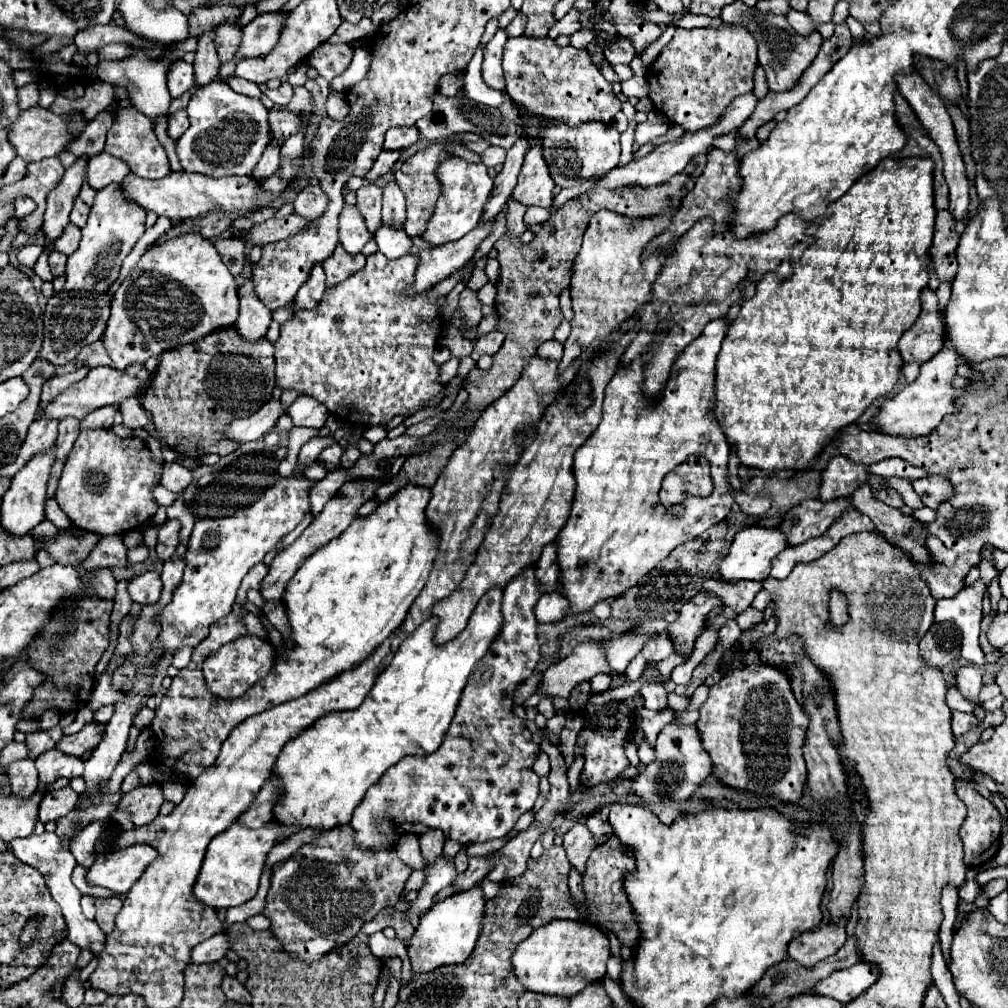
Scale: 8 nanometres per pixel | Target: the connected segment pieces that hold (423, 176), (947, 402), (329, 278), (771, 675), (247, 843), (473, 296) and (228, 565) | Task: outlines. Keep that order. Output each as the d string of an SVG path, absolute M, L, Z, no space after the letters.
M436 142L436 144L430 144L422 150L418 150L414 156L410 156L408 160L402 162L402 166L396 170L396 182L400 186L400 190L404 192L406 196L406 208L408 208L408 216L406 216L406 222L404 222L404 230L410 234L410 236L422 236L428 220L432 218L432 212L436 210L436 200L440 198L440 180L436 176L436 168L440 166L440 162L444 162L446 158L452 158L454 154L450 152L452 146L460 146L464 142Z
M942 348L928 364L922 364L920 376L910 382L902 392L892 396L890 400L884 402L880 408L878 416L872 420L876 426L880 426L882 432L892 434L892 436L922 436L930 434L940 420L946 414L956 414L958 404L954 396L954 378L956 378L956 364L954 364L954 352L950 348Z
M338 244L338 248L334 248L332 256L322 264L326 270L326 286L334 286L334 284L346 280L350 274L364 268L364 264L366 264L364 254L348 256L348 252L344 252L344 248L340 248L340 244Z
M756 666L736 670L724 676L710 688L708 700L700 706L700 720L696 722L702 734L702 744L712 756L714 774L728 786L750 792L764 792L784 802L796 802L802 796L806 782L806 764L802 756L802 744L806 738L808 718L796 702L788 678L774 666Z
M234 822L226 832L214 836L212 842L208 844L202 870L194 884L196 898L214 910L226 910L226 908L240 906L240 904L252 900L258 890L260 874L266 866L268 852L276 846L280 833L288 832L288 830L298 832L300 828L273 824L266 828L252 829L240 822Z
M464 288L460 294L460 308L464 314L464 328L474 328L482 320L482 304L478 300L478 290Z
M306 476L278 478L274 486L250 506L240 508L230 518L196 520L194 532L186 550L186 568L180 586L174 590L172 602L160 612L162 632L154 650L158 654L166 650L178 650L182 646L196 648L200 640L208 636L210 624L232 612L236 592L248 570L262 562L262 558L278 544L278 540L290 534L306 518L314 518L310 506L310 488L316 482Z

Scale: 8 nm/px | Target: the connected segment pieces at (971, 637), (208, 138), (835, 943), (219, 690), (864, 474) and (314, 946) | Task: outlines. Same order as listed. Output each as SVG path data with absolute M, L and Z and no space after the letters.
M976 580L972 586L966 586L958 592L958 596L938 600L936 602L936 620L952 620L964 634L962 642L962 656L976 664L984 664L984 652L978 646L978 634L980 634L980 622L982 622L982 596L986 594L984 580Z
M214 80L212 84L198 88L186 108L190 116L190 128L178 138L176 154L184 172L198 172L206 176L244 176L254 170L264 148L268 146L268 110L258 98L248 98L232 92L232 88Z
M832 926L804 932L788 944L788 958L804 968L812 968L814 964L832 956L846 942L844 936L844 928Z
M240 636L234 642L224 644L220 650L212 652L212 656L208 656L204 660L202 666L202 674L204 674L204 682L206 688L220 698L236 698L242 696L252 684L256 684L260 678L268 676L268 672L274 668L274 660L276 660L276 650L270 642L258 638L258 636Z
M834 456L822 474L820 500L850 496L868 480L868 466L852 462L846 456Z
M346 824L306 844L292 856L292 860L300 864L298 872L268 894L268 904L262 914L270 918L270 932L276 934L276 940L280 940L296 960L322 960L338 944L352 940L364 922L400 900L412 868L396 856L394 848L380 848L380 852L356 848L354 836L352 826Z

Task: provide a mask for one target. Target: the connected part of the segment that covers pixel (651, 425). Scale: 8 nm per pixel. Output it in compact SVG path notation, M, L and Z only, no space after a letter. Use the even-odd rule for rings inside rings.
M718 318L718 320L708 322L706 328L704 328L704 332L702 332L702 336L700 336L698 340L694 340L692 344L688 344L688 346L684 348L684 352L680 352L680 356L674 360L670 378L668 378L668 382L664 384L662 394L656 396L656 398L648 398L648 396L644 394L644 388L642 388L642 386L644 386L644 372L646 372L646 368L644 368L644 356L638 356L636 360L632 360L632 362L626 364L626 366L620 364L620 366L618 366L618 372L616 372L614 378L608 382L606 392L604 392L604 410L602 410L604 416L602 416L602 422L600 422L598 428L592 432L592 436L582 444L582 448L578 448L578 452L574 454L574 466L572 466L572 470L574 470L574 476L576 476L576 494L574 494L570 518L568 518L566 526L564 526L564 528L560 530L560 534L558 534L558 564L560 564L560 570L562 570L562 580L560 580L560 582L562 582L562 586L564 586L564 588L562 588L562 594L570 600L570 606L572 606L572 612L574 612L574 614L592 610L592 606L594 606L596 602L604 600L604 598L616 598L616 596L624 594L624 592L626 592L630 586L634 586L644 574L648 574L650 570L654 570L654 568L658 566L658 562L660 562L662 558L666 558L676 546L680 546L680 544L684 544L684 542L700 536L700 534L702 534L704 530L708 530L712 524L724 520L724 518L728 516L728 512L732 510L732 506L734 506L734 500L732 500L732 494L730 494L732 486L730 486L728 474L726 474L726 472L728 472L730 444L728 444L726 436L722 434L716 418L712 416L712 406L714 406L714 404L712 404L712 402L714 402L714 400L712 400L712 398L714 398L714 376L716 376L716 368L714 368L714 366L716 366L716 356L718 356L718 352L720 352L720 344L722 344L726 332L728 332L728 322L726 322L726 318ZM692 454L706 456L706 460L710 462L712 480L714 480L714 492L712 492L712 496L708 496L708 498L688 498L688 500L684 500L684 502L680 502L680 504L676 504L676 506L670 506L670 508L662 506L662 504L660 504L660 498L658 498L658 492L660 492L660 486L662 486L664 476L666 476L668 472L672 472L680 462L684 462L684 460L686 460L688 456L692 456Z

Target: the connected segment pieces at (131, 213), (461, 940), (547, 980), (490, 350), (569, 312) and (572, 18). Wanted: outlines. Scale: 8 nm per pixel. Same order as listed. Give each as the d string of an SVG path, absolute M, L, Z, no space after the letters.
M108 184L98 190L94 206L88 216L88 224L82 228L80 248L68 256L66 264L66 286L64 290L86 290L86 292L104 292L108 290L118 274L122 260L146 232L146 212L136 208L132 200L120 196L120 184Z
M476 884L466 892L452 894L440 902L436 902L422 918L414 932L412 944L408 946L408 956L412 962L414 974L430 972L442 964L460 964L464 962L472 950L474 944L482 932L484 922L484 908L486 900L482 894L482 888Z
M552 920L552 924L536 928L532 936L518 944L512 956L512 966L526 990L570 998L590 982L604 978L608 958L610 940L598 926L582 920Z
M492 330L492 332L484 334L484 336L480 336L476 340L476 344L474 344L472 358L478 360L482 354L496 354L500 350L502 342L504 342L504 334L500 330Z
M564 289L559 296L560 309L567 321L571 321L573 318L572 302L570 298L569 289Z
M572 8L564 18L560 18L556 24L554 24L554 28L550 28L550 34L548 36L552 36L552 38L558 38L558 36L562 36L562 34L566 34L566 36L570 36L570 34L574 34L576 30L580 30L582 26L578 24L578 12Z

